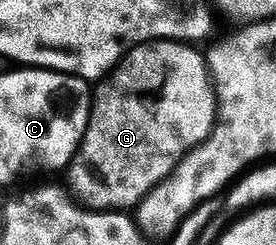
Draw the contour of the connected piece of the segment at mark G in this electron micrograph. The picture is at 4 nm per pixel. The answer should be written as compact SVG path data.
M172 39L149 40L143 44L138 44L135 48L129 48L122 55L121 60L110 69L109 73L93 85L88 126L84 130L84 138L80 142L80 146L74 152L74 157L70 159L70 163L64 172L67 180L65 183L77 203L91 210L133 209L181 162L185 152L189 152L204 138L208 138L208 134L213 130L214 122L218 115L218 104L214 101L214 83L210 80L210 72L206 68L206 57L201 51L197 52L194 48L197 47L181 40Z

